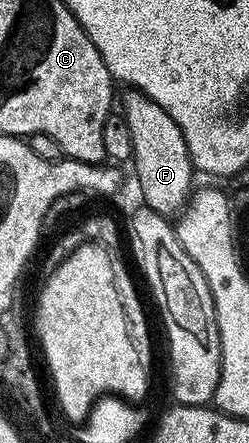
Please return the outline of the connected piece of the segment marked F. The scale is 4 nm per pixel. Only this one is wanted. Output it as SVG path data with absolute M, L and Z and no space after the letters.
M136 89L126 90L125 100L120 100L119 107L125 110L125 127L130 141L130 149L132 151L131 166L137 174L137 183L141 186L141 195L144 206L150 207L155 213L166 217L176 217L185 210L194 190L193 175L195 176L195 168L193 162L189 159L189 150L185 144L181 130L175 121L171 121L171 117L163 109L159 109L159 105L155 105L155 101L151 101L145 94Z

